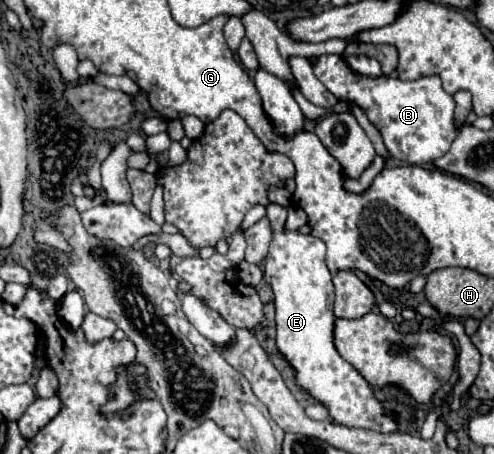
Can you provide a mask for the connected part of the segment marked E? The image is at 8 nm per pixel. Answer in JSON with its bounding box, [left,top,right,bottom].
[264,203,398,435]

